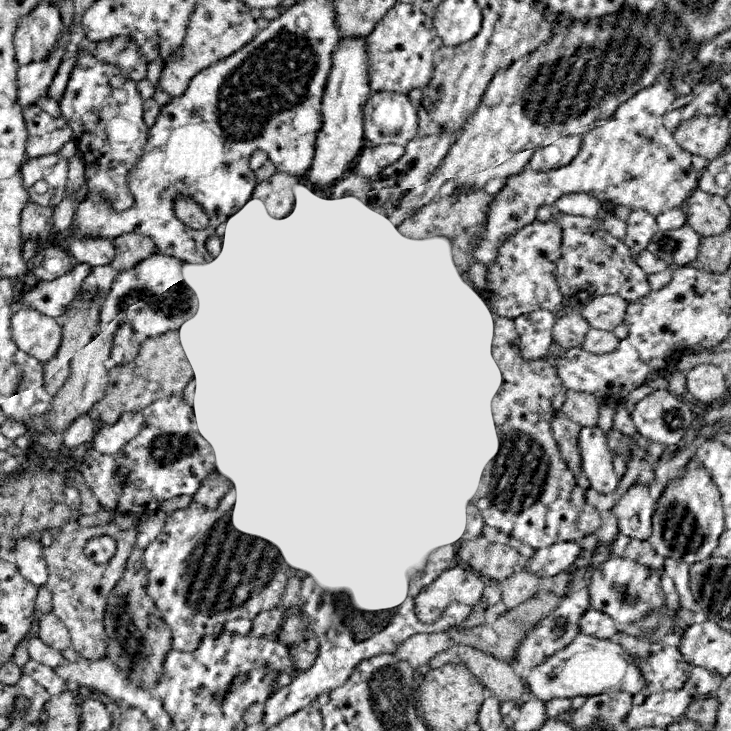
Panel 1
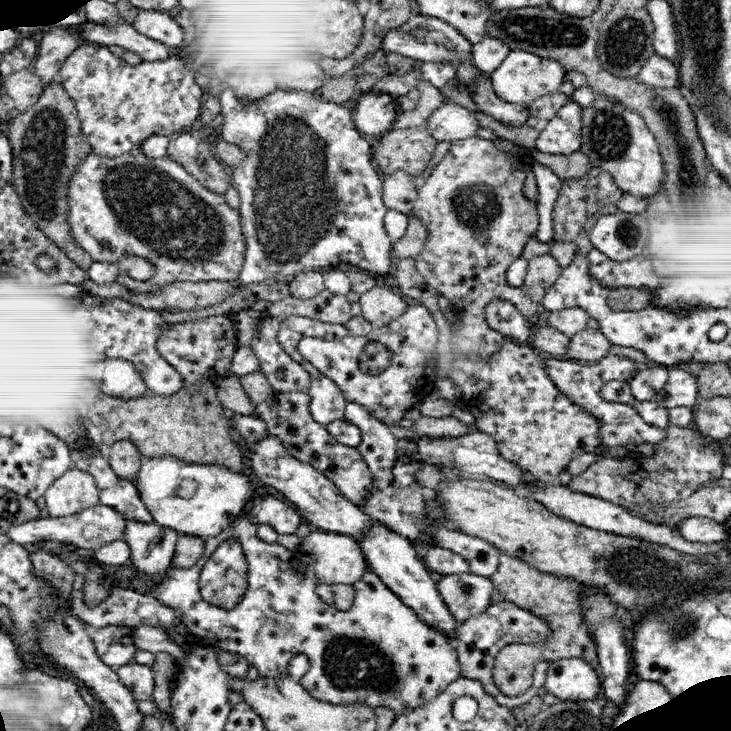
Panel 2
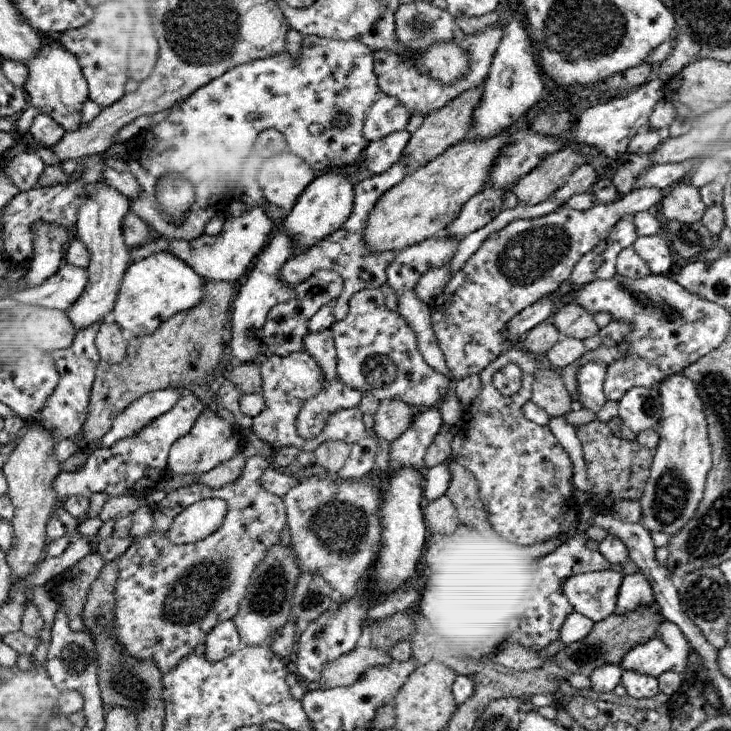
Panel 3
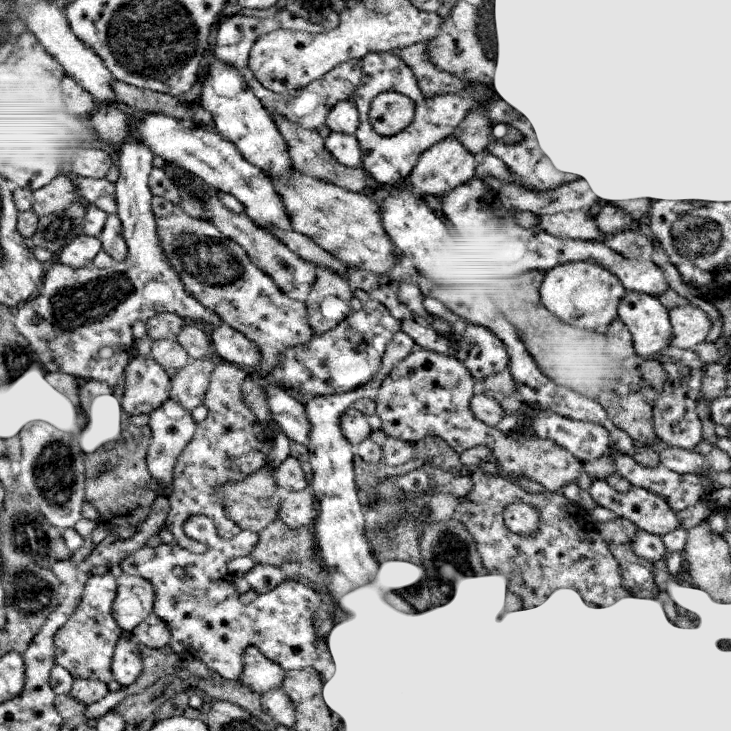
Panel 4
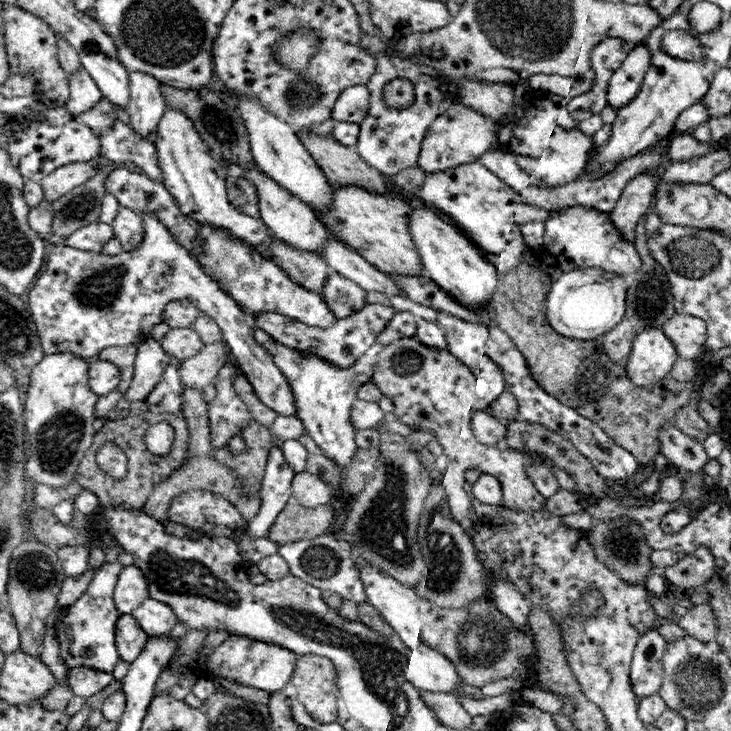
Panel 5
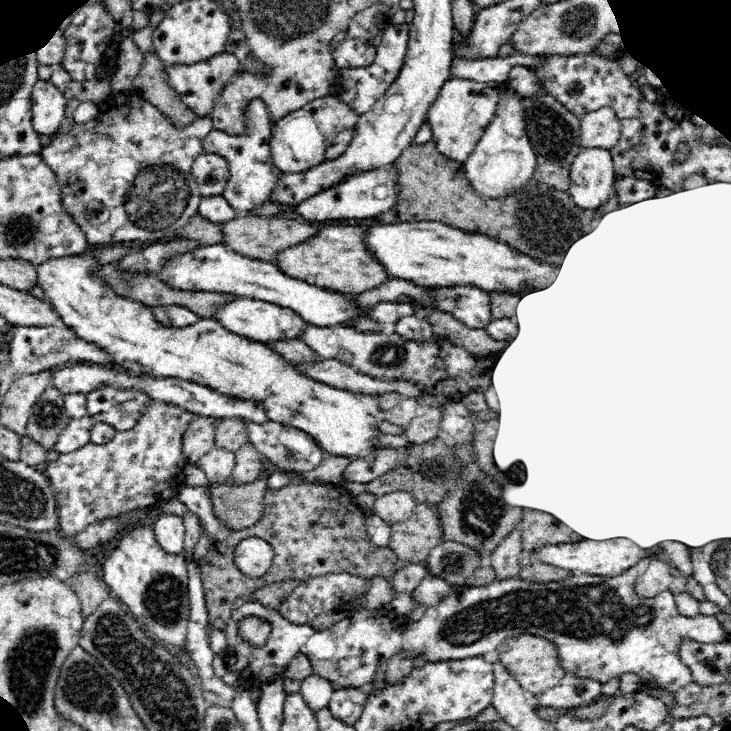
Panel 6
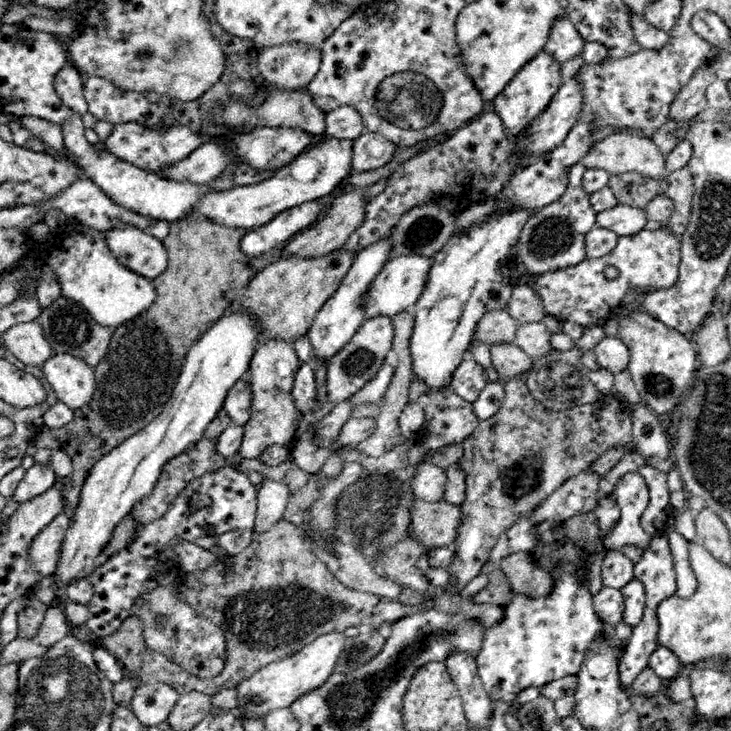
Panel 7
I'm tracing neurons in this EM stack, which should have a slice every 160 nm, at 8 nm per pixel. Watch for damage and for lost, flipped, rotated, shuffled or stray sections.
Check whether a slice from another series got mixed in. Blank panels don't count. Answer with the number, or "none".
none

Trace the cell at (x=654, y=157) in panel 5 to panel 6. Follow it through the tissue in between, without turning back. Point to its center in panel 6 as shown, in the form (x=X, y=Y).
(x=496, y=71)

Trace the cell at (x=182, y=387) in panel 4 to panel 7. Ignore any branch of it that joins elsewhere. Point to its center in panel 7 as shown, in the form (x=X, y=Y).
(x=511, y=363)

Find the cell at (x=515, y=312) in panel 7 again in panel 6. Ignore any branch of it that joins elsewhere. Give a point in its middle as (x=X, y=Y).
(x=198, y=439)

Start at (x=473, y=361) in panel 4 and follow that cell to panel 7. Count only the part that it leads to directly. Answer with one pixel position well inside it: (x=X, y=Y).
(x=239, y=406)

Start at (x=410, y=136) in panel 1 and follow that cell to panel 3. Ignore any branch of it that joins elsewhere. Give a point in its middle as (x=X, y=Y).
(x=388, y=116)

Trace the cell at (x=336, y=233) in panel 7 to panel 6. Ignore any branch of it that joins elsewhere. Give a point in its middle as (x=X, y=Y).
(x=263, y=239)

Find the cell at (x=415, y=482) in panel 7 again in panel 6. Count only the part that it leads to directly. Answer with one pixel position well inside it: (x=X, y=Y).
(x=394, y=508)

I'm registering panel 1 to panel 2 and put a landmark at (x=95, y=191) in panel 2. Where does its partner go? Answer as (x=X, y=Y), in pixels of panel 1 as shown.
(x=172, y=606)

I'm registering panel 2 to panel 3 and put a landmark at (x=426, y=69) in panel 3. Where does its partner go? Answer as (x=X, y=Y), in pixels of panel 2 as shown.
(x=510, y=631)

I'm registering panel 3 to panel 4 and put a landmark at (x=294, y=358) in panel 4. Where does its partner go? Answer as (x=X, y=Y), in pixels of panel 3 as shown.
(x=436, y=358)

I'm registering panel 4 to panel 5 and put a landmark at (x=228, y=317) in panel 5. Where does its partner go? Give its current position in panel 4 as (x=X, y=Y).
(x=224, y=331)

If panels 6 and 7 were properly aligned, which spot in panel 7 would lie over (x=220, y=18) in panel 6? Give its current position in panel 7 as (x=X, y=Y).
(x=240, y=11)

